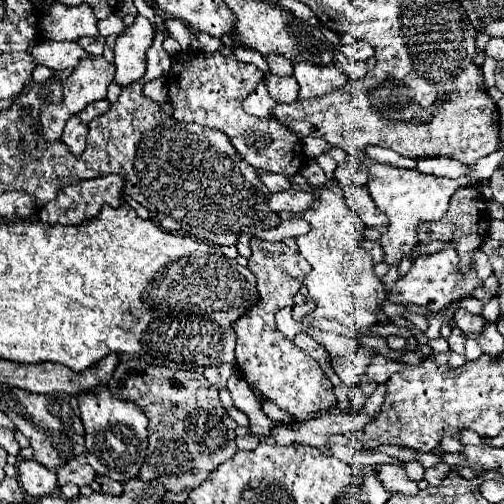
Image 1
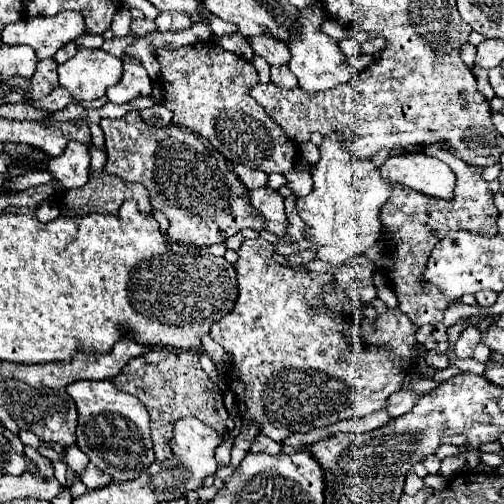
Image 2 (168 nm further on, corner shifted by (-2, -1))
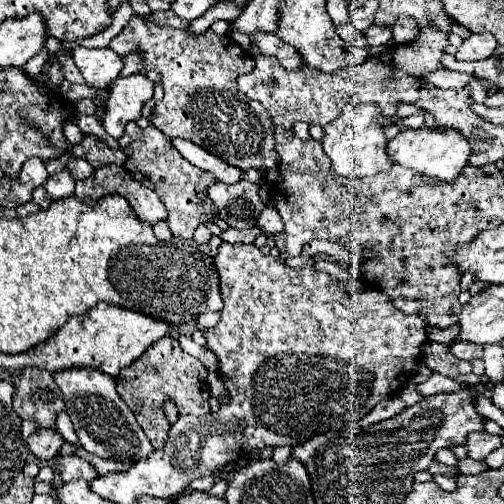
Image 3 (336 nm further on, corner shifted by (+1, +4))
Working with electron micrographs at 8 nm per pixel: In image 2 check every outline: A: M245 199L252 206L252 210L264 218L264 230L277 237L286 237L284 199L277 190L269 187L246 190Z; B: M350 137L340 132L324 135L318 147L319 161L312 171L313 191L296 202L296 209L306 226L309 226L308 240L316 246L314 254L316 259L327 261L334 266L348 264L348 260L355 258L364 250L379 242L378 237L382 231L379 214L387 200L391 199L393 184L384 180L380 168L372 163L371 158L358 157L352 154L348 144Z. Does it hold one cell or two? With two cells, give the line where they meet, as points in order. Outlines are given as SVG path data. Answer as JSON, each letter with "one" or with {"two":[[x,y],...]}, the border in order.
{"A":"one","B":"one"}

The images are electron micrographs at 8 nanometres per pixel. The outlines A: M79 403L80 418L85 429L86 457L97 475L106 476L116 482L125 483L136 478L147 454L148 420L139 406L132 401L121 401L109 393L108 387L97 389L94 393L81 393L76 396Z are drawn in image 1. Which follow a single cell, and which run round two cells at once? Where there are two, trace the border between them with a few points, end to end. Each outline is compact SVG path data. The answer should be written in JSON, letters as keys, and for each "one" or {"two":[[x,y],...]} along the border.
{"A":"one"}

